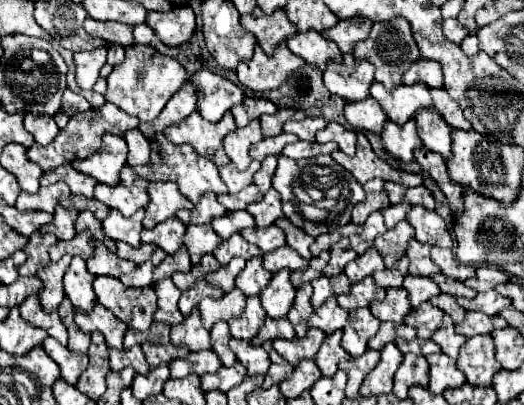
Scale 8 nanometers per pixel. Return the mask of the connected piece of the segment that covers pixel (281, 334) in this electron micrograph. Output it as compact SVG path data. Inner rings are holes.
M287 316L279 318L279 320L273 320L273 318L265 318L265 324L259 328L257 336L251 340L251 344L263 344L265 340L275 340L275 338L285 338L285 340L291 340L295 336L295 330L293 330L293 324L289 322Z

